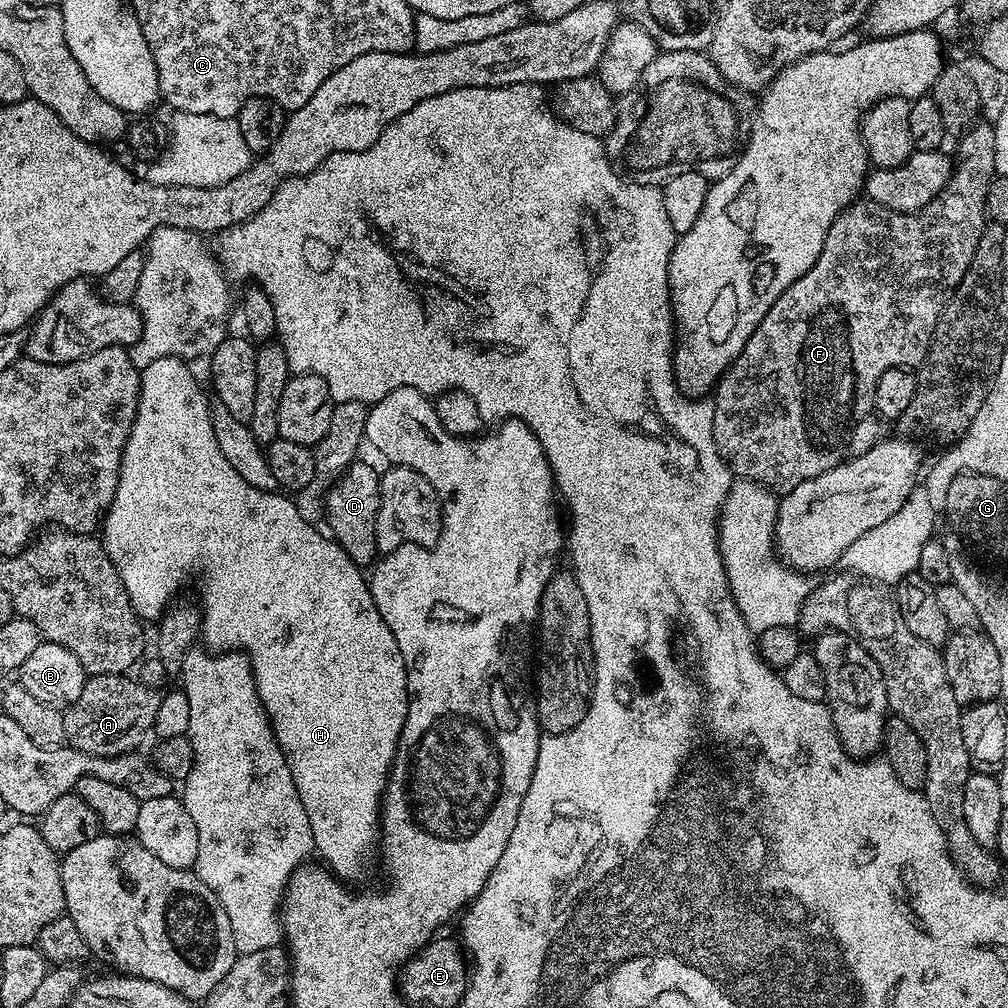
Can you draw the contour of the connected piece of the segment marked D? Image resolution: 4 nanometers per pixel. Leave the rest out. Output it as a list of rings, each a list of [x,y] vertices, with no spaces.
[[[360,463],[349,464],[348,469],[341,472],[338,479],[333,483],[337,484],[328,492],[329,529],[327,528],[327,531],[330,533],[331,539],[340,544],[342,550],[346,550],[346,554],[354,563],[368,566],[378,556],[376,523],[378,522],[378,510],[380,509],[381,473],[379,471],[375,472],[368,464]]]

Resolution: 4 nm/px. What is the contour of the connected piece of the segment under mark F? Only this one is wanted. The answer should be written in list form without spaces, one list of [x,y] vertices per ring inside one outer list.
[[[973,123],[959,137],[960,152],[964,157],[955,161],[952,176],[948,184],[940,193],[929,202],[920,212],[895,212],[889,208],[878,206],[874,201],[867,198],[857,199],[848,205],[830,226],[830,230],[824,239],[824,245],[820,251],[820,257],[802,274],[802,278],[795,280],[785,292],[770,306],[770,310],[758,322],[754,334],[742,346],[738,358],[734,358],[729,364],[723,376],[716,381],[714,393],[716,400],[711,401],[714,410],[714,442],[725,463],[732,469],[737,477],[752,480],[755,484],[763,484],[771,488],[773,493],[783,494],[790,491],[794,486],[830,470],[836,464],[841,463],[842,455],[846,448],[848,433],[857,419],[858,414],[868,414],[873,411],[872,399],[874,398],[874,386],[882,374],[891,368],[915,369],[924,363],[924,355],[928,352],[928,343],[932,340],[932,331],[940,317],[940,311],[953,288],[959,284],[970,266],[970,258],[974,258],[974,250],[978,250],[978,238],[984,232],[986,223],[986,194],[988,183],[997,175],[996,159],[994,158],[995,127],[991,123]]]

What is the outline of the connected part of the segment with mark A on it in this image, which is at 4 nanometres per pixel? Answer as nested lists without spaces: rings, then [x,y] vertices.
[[[131,675],[88,676],[82,694],[73,704],[63,709],[64,738],[69,748],[77,748],[91,756],[117,756],[131,752],[136,743],[152,732],[154,714],[158,714],[152,688],[131,680]]]

